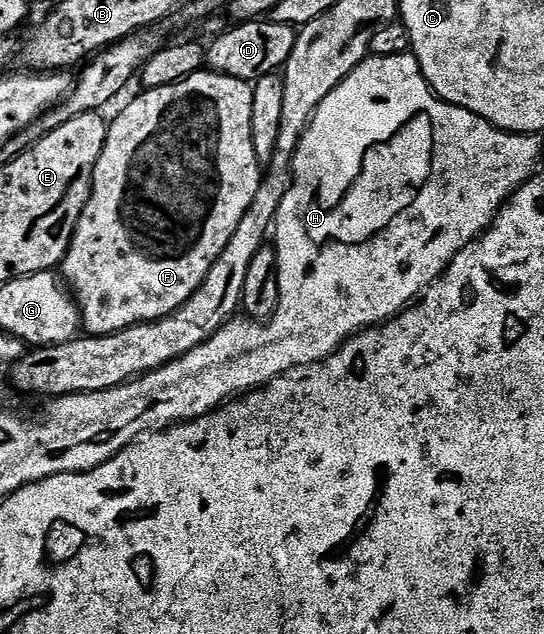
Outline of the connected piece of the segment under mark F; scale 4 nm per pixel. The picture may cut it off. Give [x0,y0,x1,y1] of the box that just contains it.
[62,71,262,337]

